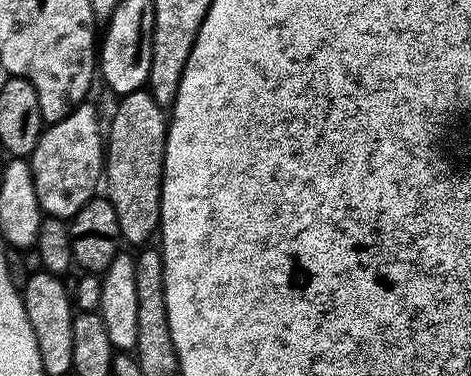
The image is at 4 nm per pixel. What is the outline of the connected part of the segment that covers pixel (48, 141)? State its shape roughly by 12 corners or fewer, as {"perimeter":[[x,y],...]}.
{"perimeter":[[91,104],[45,127],[28,155],[43,215],[73,218],[104,178]]}

